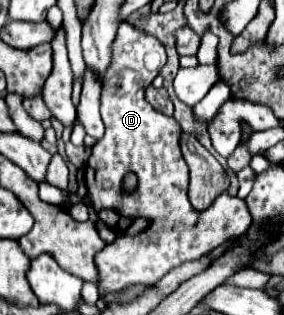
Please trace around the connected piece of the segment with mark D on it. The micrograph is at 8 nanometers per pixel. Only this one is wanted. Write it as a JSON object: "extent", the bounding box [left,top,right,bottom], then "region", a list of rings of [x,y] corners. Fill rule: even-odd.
{"extent":[87,22,251,292],"region":[[[121,22],[117,36],[111,46],[111,64],[103,78],[103,92],[101,92],[101,118],[105,122],[105,136],[93,146],[93,154],[87,162],[87,196],[95,212],[103,209],[117,210],[121,216],[147,216],[151,218],[149,224],[149,244],[139,244],[139,248],[105,248],[95,256],[95,264],[99,270],[99,286],[101,292],[115,292],[125,288],[127,284],[153,284],[159,282],[167,272],[175,266],[201,258],[207,250],[223,244],[229,238],[243,236],[251,226],[251,214],[247,210],[245,200],[233,198],[227,192],[221,194],[207,210],[195,210],[187,198],[187,184],[189,184],[189,170],[183,160],[179,144],[181,127],[175,118],[167,118],[165,114],[157,112],[147,100],[145,90],[157,76],[157,72],[165,66],[167,54],[163,44],[151,36],[141,32],[129,22]],[[127,172],[137,174],[137,190],[133,194],[123,194],[121,182]]]}

